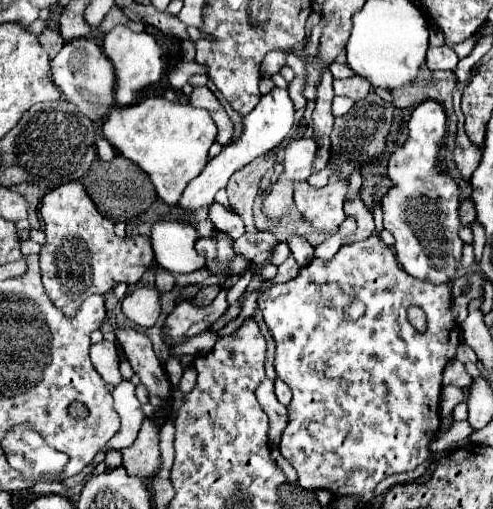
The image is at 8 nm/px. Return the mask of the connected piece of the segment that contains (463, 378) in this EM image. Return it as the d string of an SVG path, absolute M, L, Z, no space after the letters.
M455 359L455 369L443 371L443 385L455 385L461 389L467 389L471 385L471 375L467 373L465 365Z

